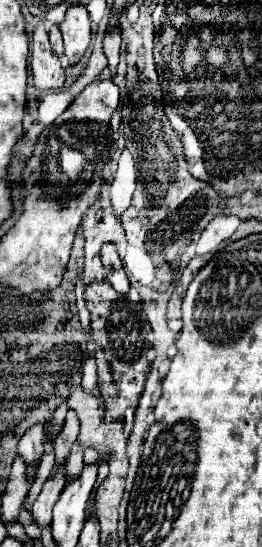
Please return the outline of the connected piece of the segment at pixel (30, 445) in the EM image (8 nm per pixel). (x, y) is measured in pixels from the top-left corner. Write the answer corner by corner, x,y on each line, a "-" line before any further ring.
40,424
32,426
18,444
18,454
22,456
24,464
26,464
26,474
32,474
32,468
38,466
42,454
44,454
44,446
42,446
42,436
44,436
44,428

